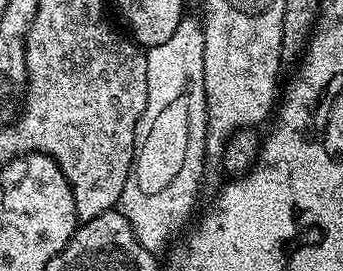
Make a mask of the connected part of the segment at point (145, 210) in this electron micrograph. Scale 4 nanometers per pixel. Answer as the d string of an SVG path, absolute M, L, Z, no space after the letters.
M185 18L180 21L178 30L174 30L174 34L170 34L170 38L166 38L166 42L162 42L158 46L147 49L146 52L146 110L142 110L142 118L138 118L136 123L136 133L134 134L134 150L132 151L132 166L130 174L127 175L126 185L122 188L122 194L119 195L119 202L116 210L122 214L127 221L130 222L131 229L134 230L135 236L142 243L144 249L148 252L156 254L162 249L171 238L172 232L176 232L180 227L185 227L184 222L188 218L192 207L196 204L196 191L200 188L200 179L204 176L204 164L206 165L206 130L208 129L208 107L206 106L206 82L204 81L204 29L201 23Z

